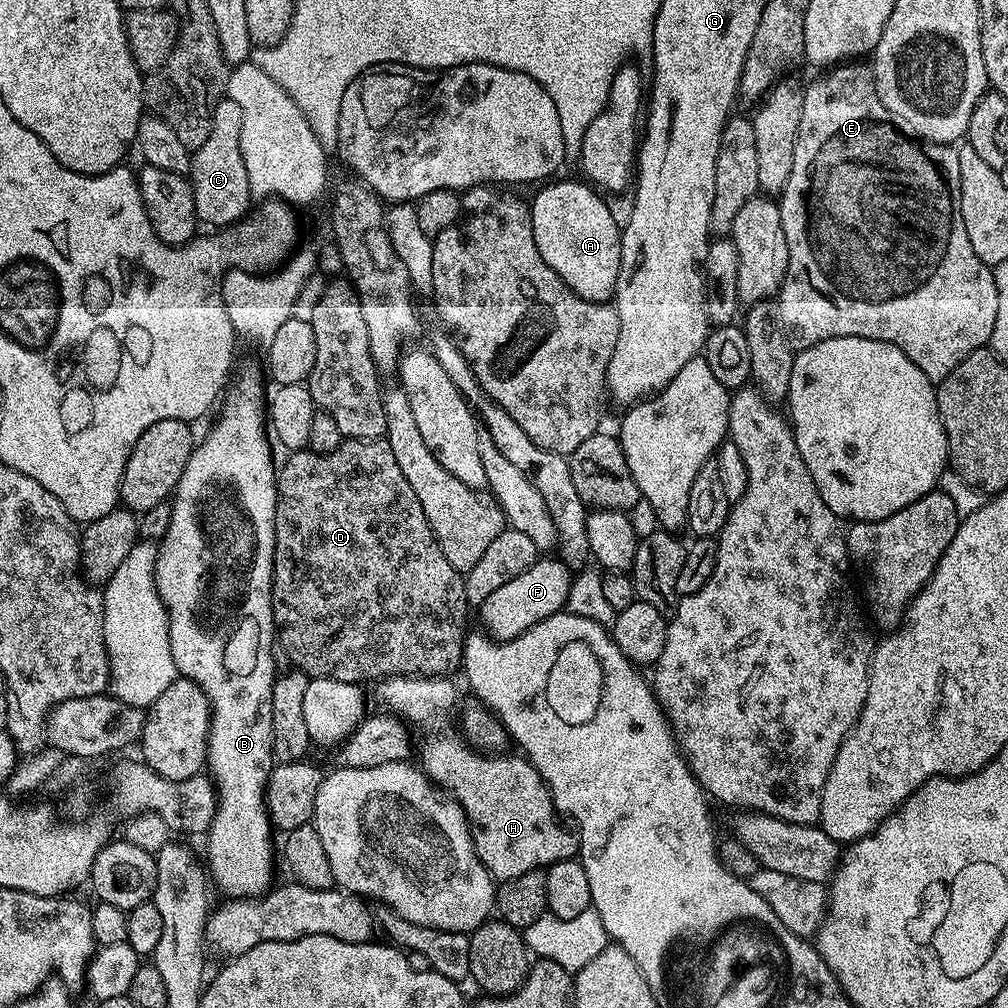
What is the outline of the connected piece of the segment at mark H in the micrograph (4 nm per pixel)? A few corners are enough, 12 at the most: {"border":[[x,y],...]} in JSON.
{"border":[[390,676],[418,767],[466,814],[493,880],[580,851],[538,770],[485,754],[442,676]]}

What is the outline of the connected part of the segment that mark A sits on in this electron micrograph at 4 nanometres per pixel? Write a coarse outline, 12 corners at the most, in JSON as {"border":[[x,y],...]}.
{"border":[[593,185],[530,200],[538,254],[599,304],[616,295],[621,225]]}

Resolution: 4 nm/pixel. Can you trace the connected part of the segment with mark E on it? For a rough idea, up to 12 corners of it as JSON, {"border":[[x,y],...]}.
{"border":[[871,67],[803,89],[778,197],[793,349],[933,382],[991,341],[958,154]]}

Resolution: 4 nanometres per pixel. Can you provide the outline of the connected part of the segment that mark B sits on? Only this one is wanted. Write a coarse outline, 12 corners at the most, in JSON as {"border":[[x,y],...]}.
{"border":[[238,376],[156,554],[212,707],[207,871],[274,884],[278,464]]}

